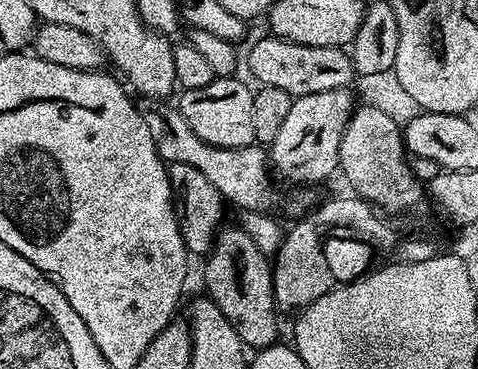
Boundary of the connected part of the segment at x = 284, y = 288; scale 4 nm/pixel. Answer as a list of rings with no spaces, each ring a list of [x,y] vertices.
[[[355,194],[332,198],[316,210],[305,213],[283,237],[282,244],[274,257],[272,280],[275,282],[275,298],[281,308],[302,310],[322,294],[326,294],[336,281],[323,256],[324,241],[330,237],[350,238],[368,243],[373,248],[395,247],[398,237],[381,211]]]

